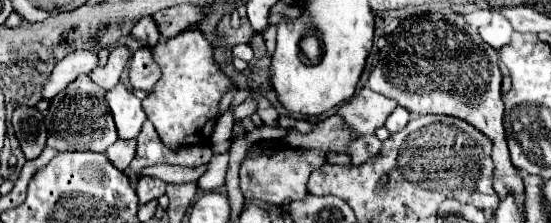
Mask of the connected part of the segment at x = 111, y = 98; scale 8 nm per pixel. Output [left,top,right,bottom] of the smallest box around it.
[107,83,147,139]

